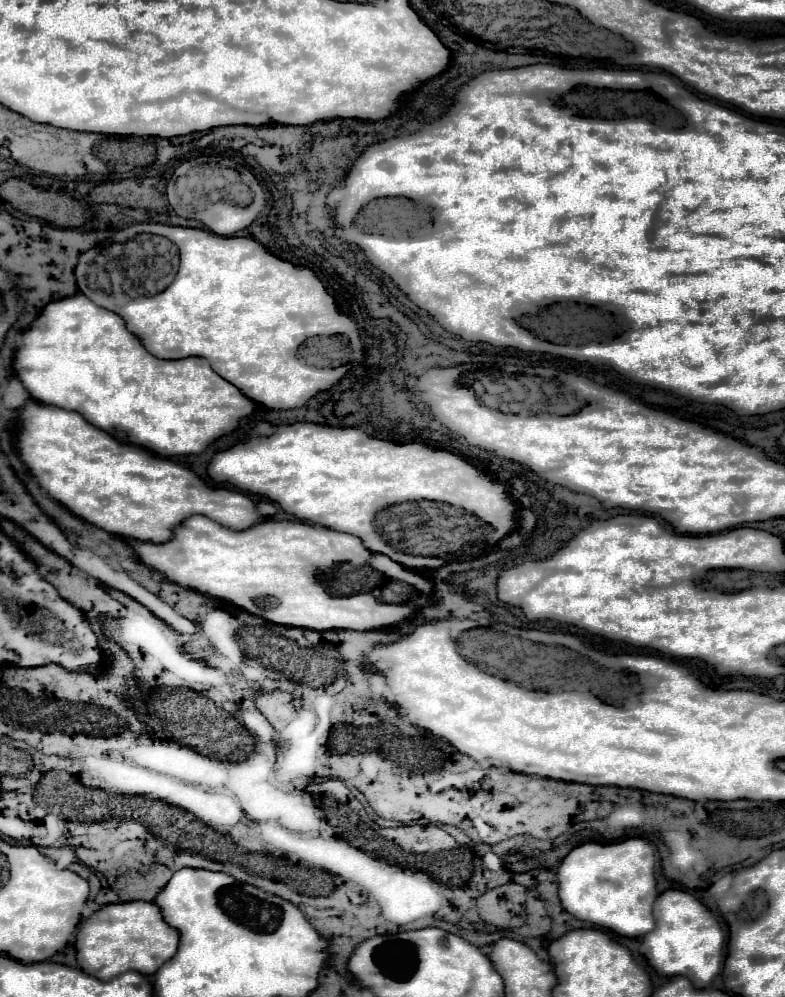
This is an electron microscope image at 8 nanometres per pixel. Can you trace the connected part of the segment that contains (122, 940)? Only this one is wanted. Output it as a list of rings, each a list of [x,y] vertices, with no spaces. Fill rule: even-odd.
[[[148,901],[114,903],[94,911],[78,929],[74,939],[76,961],[80,969],[100,981],[108,981],[124,971],[154,975],[178,949],[178,931],[168,927],[160,909]]]

